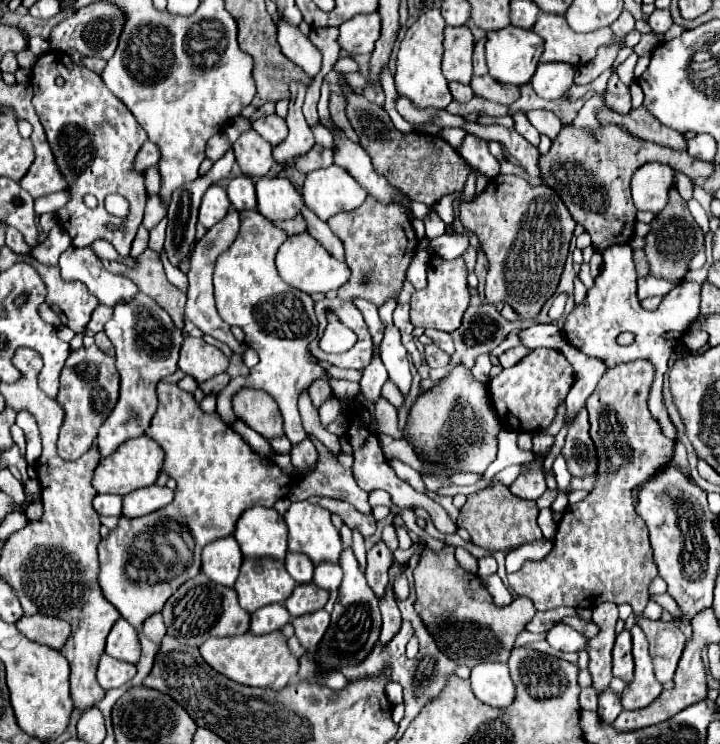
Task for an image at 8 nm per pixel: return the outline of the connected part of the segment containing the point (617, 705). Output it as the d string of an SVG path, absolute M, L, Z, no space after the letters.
M607 689L607 691L603 691L599 695L599 709L597 709L597 713L599 713L599 717L601 717L603 723L611 725L619 717L621 711L623 711L623 707L621 707L621 701L619 701L617 693L613 693L611 689Z

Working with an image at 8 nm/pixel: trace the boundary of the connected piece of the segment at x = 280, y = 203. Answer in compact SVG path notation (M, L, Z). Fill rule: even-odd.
M263 177L255 183L257 211L269 221L287 221L301 213L301 195L289 179Z

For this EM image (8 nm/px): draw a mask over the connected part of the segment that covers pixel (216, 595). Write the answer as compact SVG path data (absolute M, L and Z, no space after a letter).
M203 573L185 581L181 589L169 597L163 607L163 619L167 625L167 635L177 637L183 645L199 647L209 637L229 637L229 635L243 635L249 631L249 613L245 613L237 601L235 589L221 587L209 581Z

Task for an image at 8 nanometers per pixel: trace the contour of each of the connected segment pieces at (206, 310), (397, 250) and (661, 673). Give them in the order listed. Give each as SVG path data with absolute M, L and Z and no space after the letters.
M229 210L227 215L222 221L211 227L197 243L195 243L195 249L191 253L191 259L189 259L189 291L187 291L187 305L185 305L185 315L203 331L203 333L209 333L211 337L227 343L235 353L243 353L245 351L245 345L237 343L233 333L229 331L229 325L225 325L215 309L215 295L213 295L213 267L215 267L215 259L225 251L229 249L229 245L235 241L237 233L240 229L240 217L236 210Z
M367 197L365 205L357 207L353 213L339 213L337 217L329 217L327 225L343 241L343 245L345 245L345 263L351 269L349 281L339 289L339 299L353 301L355 297L361 297L361 299L371 301L373 305L381 307L385 301L395 299L401 293L403 283L405 283L405 273L407 273L409 263L411 263L411 259L415 255L415 249L417 249L417 237L415 237L415 231L411 227L409 217L403 211L394 210L396 207L398 206L385 206L377 203L375 199Z
M637 359L607 369L597 389L587 399L591 439L599 453L599 475L595 489L579 503L569 505L571 515L563 515L553 551L541 561L525 561L515 573L509 573L511 589L529 597L539 611L555 609L561 605L571 607L595 607L601 601L631 603L637 625L645 631L649 641L651 659L655 665L655 677L659 683L673 679L677 661L681 657L685 637L677 629L677 623L651 621L641 615L649 601L649 583L657 577L657 565L653 561L653 549L649 545L649 533L645 521L635 513L631 499L633 487L649 481L653 473L659 473L665 465L673 463L675 439L661 433L661 425L653 421L647 409L647 395L655 369L649 361Z

